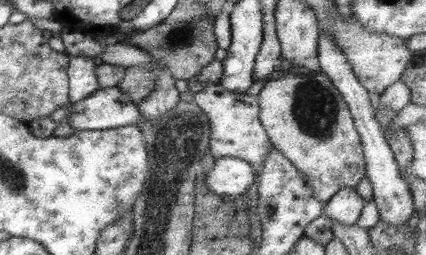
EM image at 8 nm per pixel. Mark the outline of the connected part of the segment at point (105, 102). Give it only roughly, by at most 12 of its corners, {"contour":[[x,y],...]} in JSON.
{"contour":[[120,87],[72,105],[76,131],[136,125],[141,110]]}

